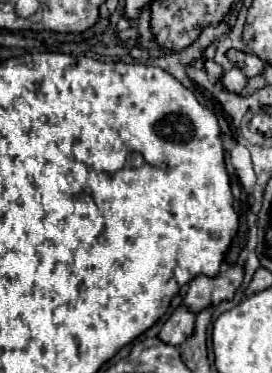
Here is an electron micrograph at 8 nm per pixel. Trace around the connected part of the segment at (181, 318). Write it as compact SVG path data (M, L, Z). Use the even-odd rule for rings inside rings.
M180 306L166 320L166 324L162 326L158 338L164 344L180 346L188 336L192 336L192 332L194 332L194 320L196 320L196 316L186 306Z

